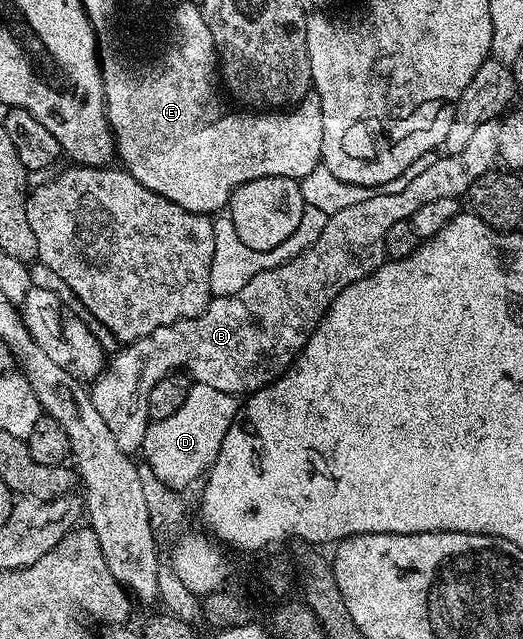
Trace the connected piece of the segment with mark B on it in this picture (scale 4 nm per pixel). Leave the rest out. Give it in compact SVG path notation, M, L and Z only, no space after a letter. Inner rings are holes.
M499 122L481 124L481 128L477 128L473 140L465 149L442 157L432 166L425 167L408 184L407 190L399 190L396 194L375 192L372 193L375 194L372 198L363 198L352 206L341 207L336 214L332 213L316 242L298 257L282 266L260 271L233 295L212 297L206 310L195 318L182 318L180 322L157 328L157 332L153 332L147 338L138 338L123 348L112 362L110 359L109 372L104 373L95 382L99 390L107 390L107 398L111 398L111 402L103 402L103 406L97 409L97 412L101 412L105 424L109 424L109 432L113 432L115 438L123 438L127 446L134 446L138 451L143 440L144 429L149 422L147 417L149 392L153 392L153 388L162 378L176 372L186 371L188 375L201 380L202 385L236 396L256 394L258 390L264 390L266 386L283 377L294 366L295 359L303 353L303 349L315 335L315 329L320 322L327 317L333 300L337 300L337 296L354 282L367 278L383 265L388 257L386 237L389 228L410 219L419 208L432 203L433 200L459 198L466 195L471 185L482 174L488 174L493 169L499 158Z

